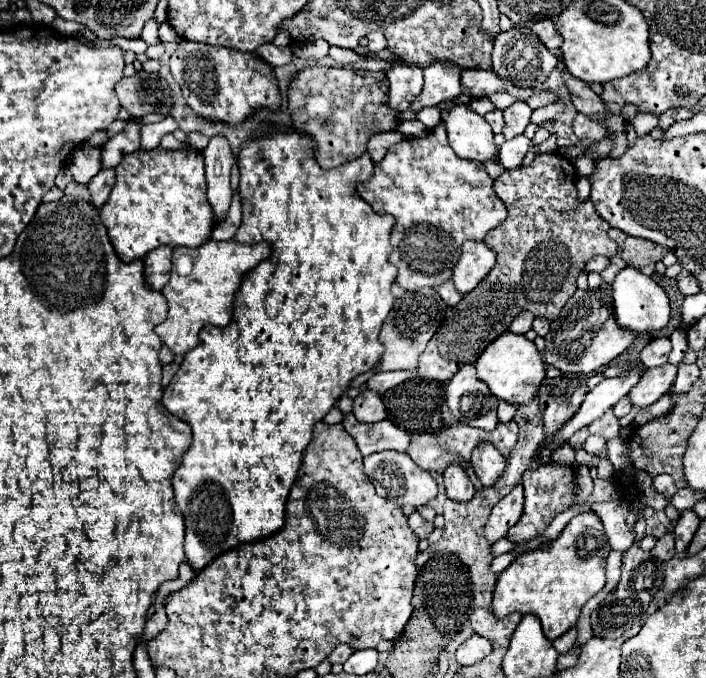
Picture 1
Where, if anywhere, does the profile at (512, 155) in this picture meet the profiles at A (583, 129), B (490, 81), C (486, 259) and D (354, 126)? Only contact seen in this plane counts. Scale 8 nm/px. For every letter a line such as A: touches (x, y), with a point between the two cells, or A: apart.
A: apart
B: apart
C: apart
D: apart

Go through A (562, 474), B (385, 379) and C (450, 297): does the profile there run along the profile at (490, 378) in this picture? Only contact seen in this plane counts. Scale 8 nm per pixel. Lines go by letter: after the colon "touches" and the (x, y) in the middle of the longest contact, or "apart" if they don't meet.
A: apart
B: apart
C: apart

